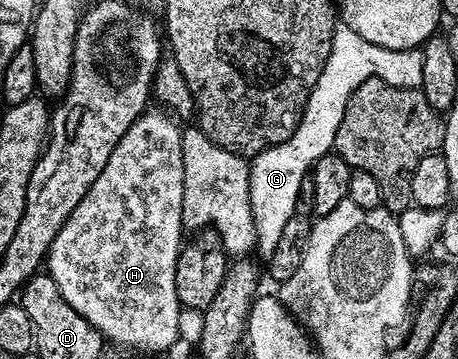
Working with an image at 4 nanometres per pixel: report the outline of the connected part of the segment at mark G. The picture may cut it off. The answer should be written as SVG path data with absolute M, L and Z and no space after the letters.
M346 25L335 28L331 36L331 56L323 63L317 77L317 85L303 110L299 128L289 137L289 141L275 147L266 147L250 160L251 213L255 222L257 251L263 257L270 257L281 241L285 221L297 214L299 194L305 191L305 180L315 165L315 160L328 154L334 148L335 134L345 113L347 98L367 79L385 79L398 83L400 87L422 88L423 56L418 50L394 51L388 47L378 47L353 33Z

